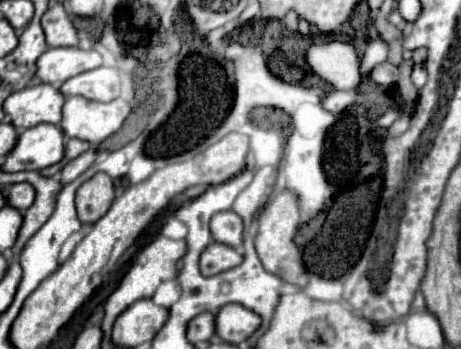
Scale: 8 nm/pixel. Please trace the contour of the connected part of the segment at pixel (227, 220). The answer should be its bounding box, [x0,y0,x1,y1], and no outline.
[211,212,243,248]

